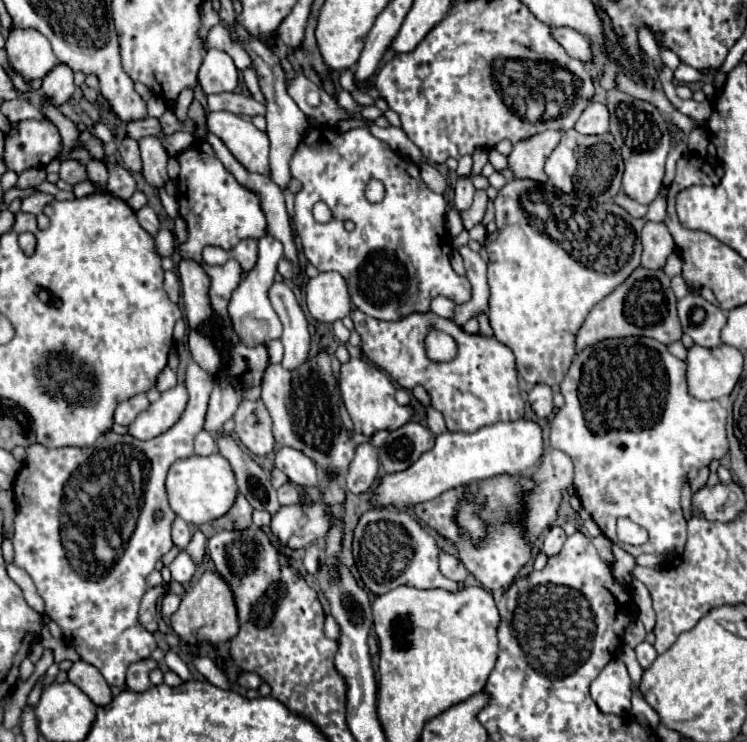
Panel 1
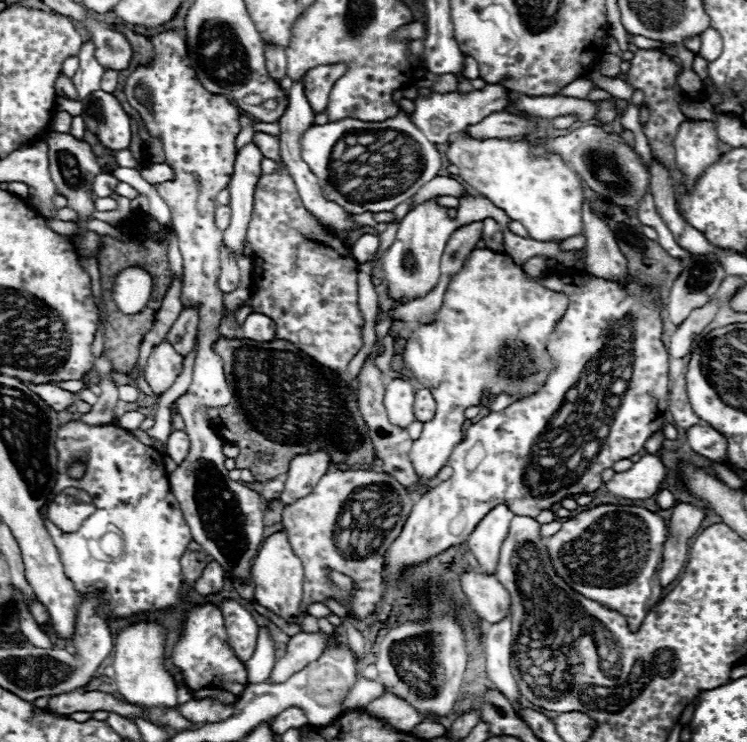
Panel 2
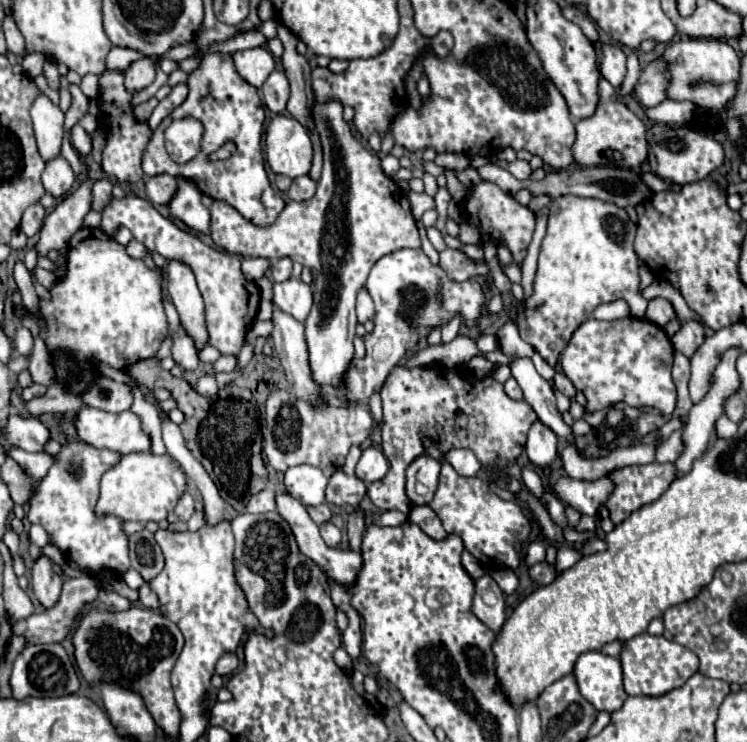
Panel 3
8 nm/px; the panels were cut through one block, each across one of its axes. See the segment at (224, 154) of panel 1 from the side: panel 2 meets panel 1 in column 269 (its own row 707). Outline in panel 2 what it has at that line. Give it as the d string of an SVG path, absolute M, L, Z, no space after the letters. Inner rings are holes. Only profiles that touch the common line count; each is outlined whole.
M190 700L184 704L178 704L178 712L188 720L194 722L194 726L206 724L206 722L222 722L228 716L232 716L234 706L224 706L214 700Z

